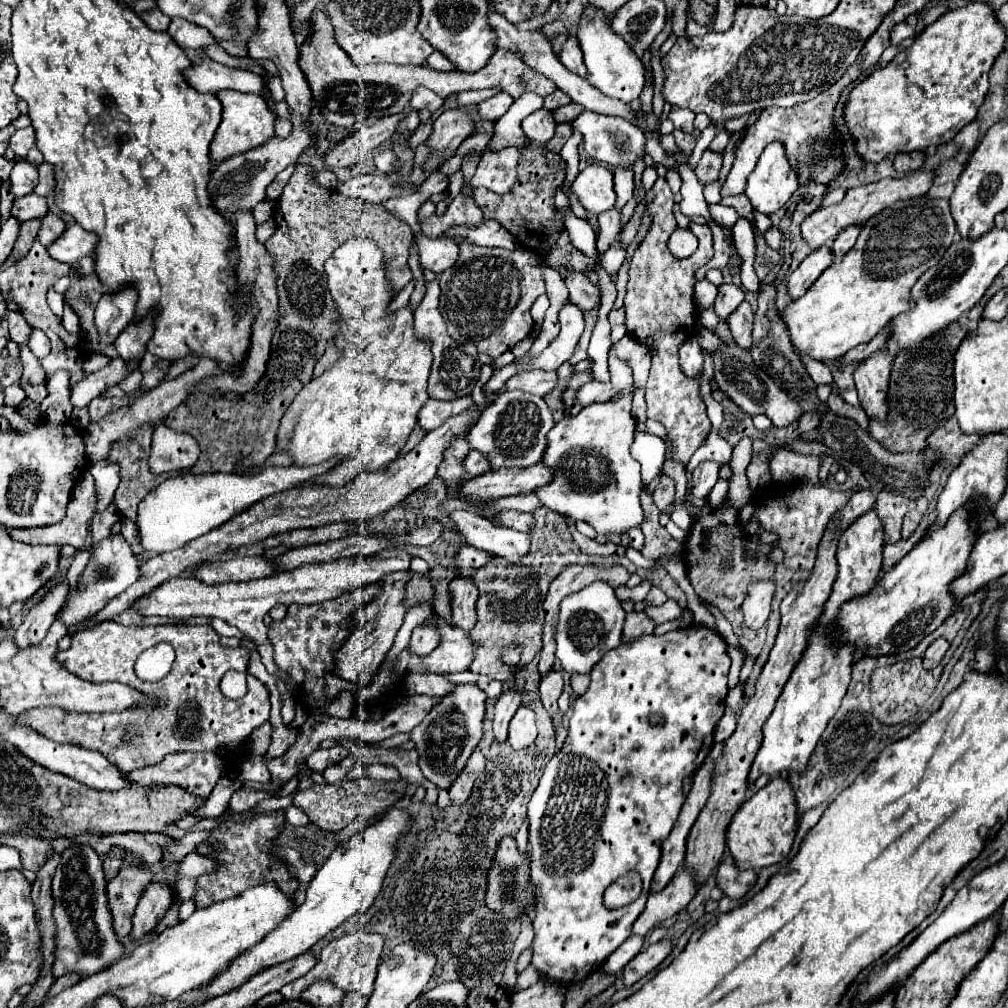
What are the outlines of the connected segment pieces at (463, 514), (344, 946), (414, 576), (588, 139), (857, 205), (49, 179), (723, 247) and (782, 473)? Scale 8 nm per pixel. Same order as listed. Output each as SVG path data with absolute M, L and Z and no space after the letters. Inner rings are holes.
M456 510L455 523L470 545L505 557L507 561L517 561L529 549L527 533L517 533L505 527L497 529L489 519L470 511Z
M357 931L358 933L347 933L339 939L333 939L331 943L327 943L321 949L321 957L317 961L317 965L303 977L295 979L293 983L285 985L281 989L285 999L299 999L301 993L313 985L315 981L331 981L333 985L341 987L345 993L351 991L359 991L363 997L369 997L373 991L373 981L377 975L377 965L381 959L381 951L383 951L383 939L375 933L365 933Z
M409 571L409 581L405 583L405 599L403 599L405 611L421 603L433 605L433 597L435 597L435 589L431 585L431 575Z
M577 117L573 119L573 129L581 131L583 135L583 145L585 151L595 159L595 161L607 161L611 165L633 165L633 161L637 157L645 155L645 135L639 127L633 127L631 123L627 123L625 119L619 117L591 117L591 119L583 119Z
M915 171L915 173L909 173L909 175L903 175L901 179L881 179L877 183L869 183L869 185L863 185L863 187L855 187L855 189L849 189L845 199L839 203L839 205L833 205L833 207L827 207L827 209L817 209L815 213L811 213L803 225L801 225L801 237L803 241L811 247L811 249L819 249L823 245L831 245L835 241L835 237L849 225L863 225L867 223L873 215L877 215L879 211L887 209L889 205L893 205L895 201L905 201L905 199L911 199L911 197L919 197L923 193L929 191L931 183L933 183L933 177L935 173L929 173L929 171Z
M45 161L37 167L37 171L39 171L39 183L35 187L35 193L37 195L49 195L55 189L55 167Z
M707 221L707 225L713 231L713 237L715 237L715 255L713 255L713 261L709 261L707 265L696 271L695 278L697 282L705 278L709 269L723 269L733 259L737 259L737 251L735 251L735 243L731 241L731 233L725 227L721 227L719 223L715 223L715 221Z
M775 449L771 457L769 457L769 471L773 475L773 481L791 481L791 477L811 477L811 481L815 481L815 485L823 485L820 478L817 477L819 473L819 465L821 465L821 459L825 455L799 455L799 453L793 453L793 451L787 451L787 449Z

